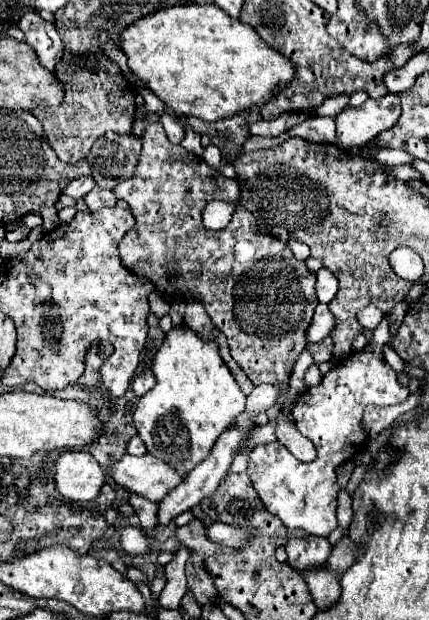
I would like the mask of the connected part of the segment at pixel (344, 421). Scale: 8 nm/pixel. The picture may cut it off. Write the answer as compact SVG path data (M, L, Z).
M355 352L355 354L349 354L349 358L339 360L337 366L333 366L333 370L323 376L321 384L315 386L315 388L305 390L303 396L293 406L295 424L297 424L299 432L315 444L317 458L309 463L298 461L279 442L273 442L273 444L267 444L267 446L255 446L251 450L247 474L251 476L253 486L255 486L257 494L259 494L259 498L261 498L261 502L269 510L269 514L277 516L285 524L287 530L303 528L303 530L307 530L307 532L311 532L315 536L329 536L337 528L335 510L337 510L339 484L337 484L335 470L345 460L359 454L367 444L367 432L365 432L365 426L363 426L363 410L369 404L377 406L377 408L395 406L395 404L401 404L407 396L409 396L409 390L399 386L397 372L391 370L391 366L381 356L375 356L371 352Z

